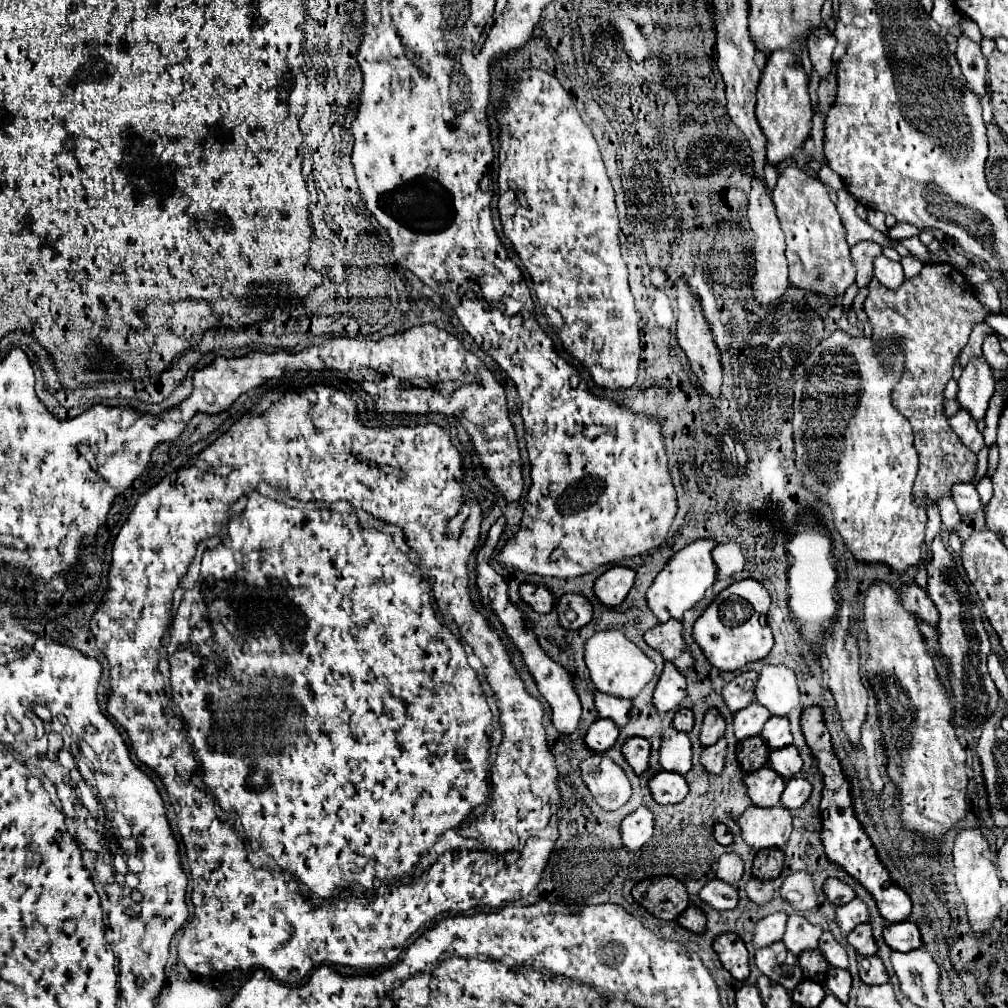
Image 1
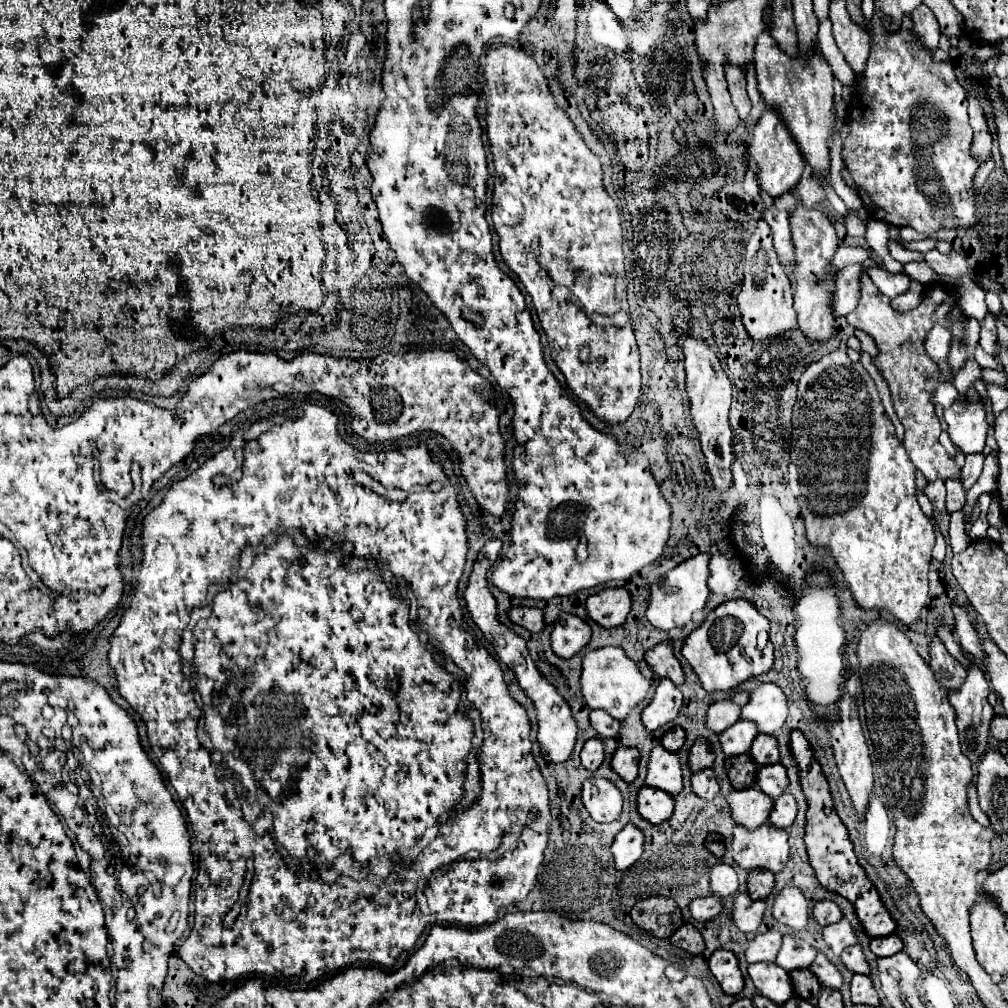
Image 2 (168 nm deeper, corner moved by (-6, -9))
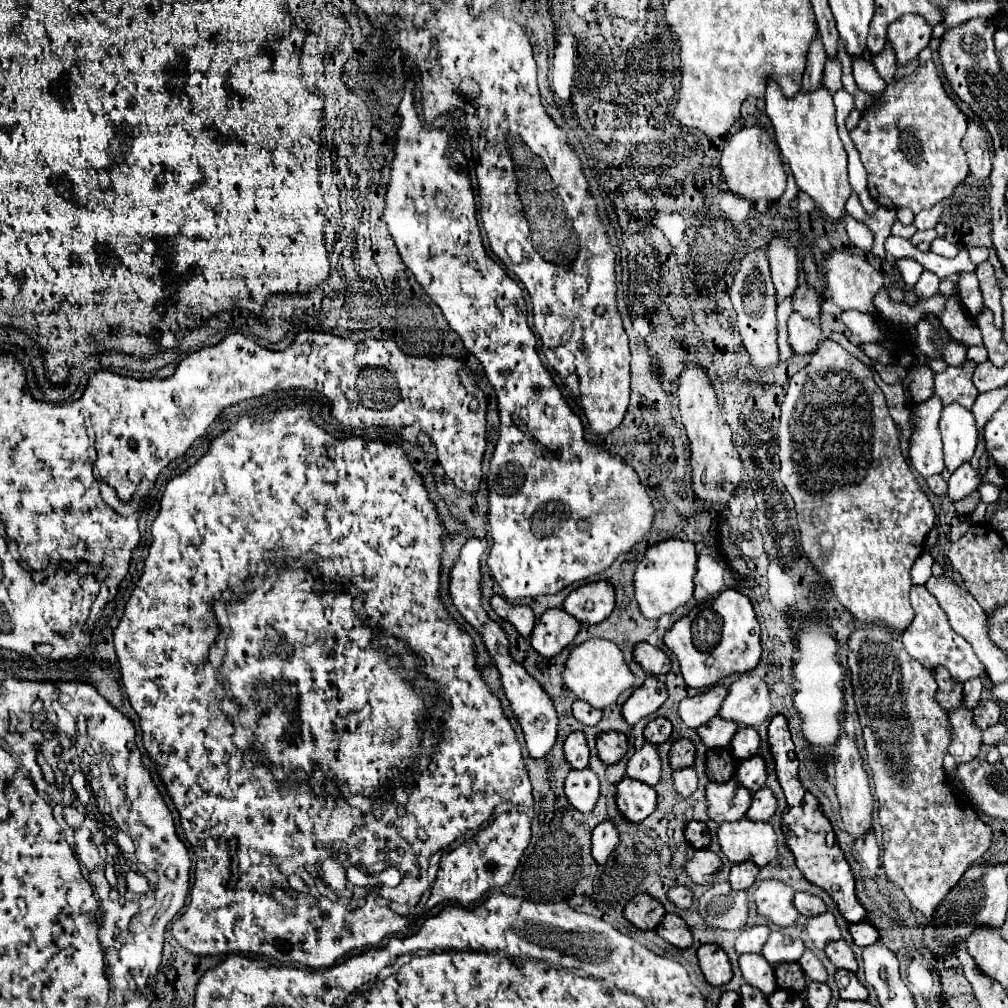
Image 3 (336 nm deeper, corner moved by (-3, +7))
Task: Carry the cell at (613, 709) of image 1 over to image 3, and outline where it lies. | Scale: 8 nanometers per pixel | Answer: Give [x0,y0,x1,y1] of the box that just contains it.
[573,700,601,726]

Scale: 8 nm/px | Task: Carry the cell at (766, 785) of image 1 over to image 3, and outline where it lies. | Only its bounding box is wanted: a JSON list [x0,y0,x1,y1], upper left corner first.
[705,778,751,822]

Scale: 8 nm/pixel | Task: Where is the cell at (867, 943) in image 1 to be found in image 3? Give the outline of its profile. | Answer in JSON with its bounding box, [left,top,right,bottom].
[825,940,857,972]

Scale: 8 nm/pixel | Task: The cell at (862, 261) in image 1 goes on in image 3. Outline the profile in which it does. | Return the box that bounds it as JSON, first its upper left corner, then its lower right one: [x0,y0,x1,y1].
[793,284,821,322]

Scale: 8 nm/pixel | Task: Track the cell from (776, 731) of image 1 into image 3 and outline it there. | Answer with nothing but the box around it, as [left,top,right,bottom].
[729,728,759,760]

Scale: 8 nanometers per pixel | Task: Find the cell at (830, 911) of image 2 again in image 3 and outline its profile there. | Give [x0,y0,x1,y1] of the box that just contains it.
[793,892,827,918]

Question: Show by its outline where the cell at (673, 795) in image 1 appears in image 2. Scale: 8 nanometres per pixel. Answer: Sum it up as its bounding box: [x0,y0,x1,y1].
[638,786,674,824]

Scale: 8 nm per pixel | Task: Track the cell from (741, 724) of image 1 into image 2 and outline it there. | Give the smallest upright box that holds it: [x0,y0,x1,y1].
[720,720,758,756]

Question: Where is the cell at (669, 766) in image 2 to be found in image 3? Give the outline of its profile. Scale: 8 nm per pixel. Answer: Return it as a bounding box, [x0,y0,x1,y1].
[625,742,661,786]

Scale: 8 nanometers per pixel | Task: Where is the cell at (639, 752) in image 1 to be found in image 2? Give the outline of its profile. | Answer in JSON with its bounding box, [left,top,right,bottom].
[612,748,640,784]

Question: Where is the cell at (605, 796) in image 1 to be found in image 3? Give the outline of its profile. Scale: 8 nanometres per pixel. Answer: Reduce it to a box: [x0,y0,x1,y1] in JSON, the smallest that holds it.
[563,768,599,812]

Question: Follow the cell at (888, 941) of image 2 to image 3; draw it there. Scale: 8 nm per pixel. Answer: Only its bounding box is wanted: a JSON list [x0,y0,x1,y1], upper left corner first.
[849,922,879,948]

